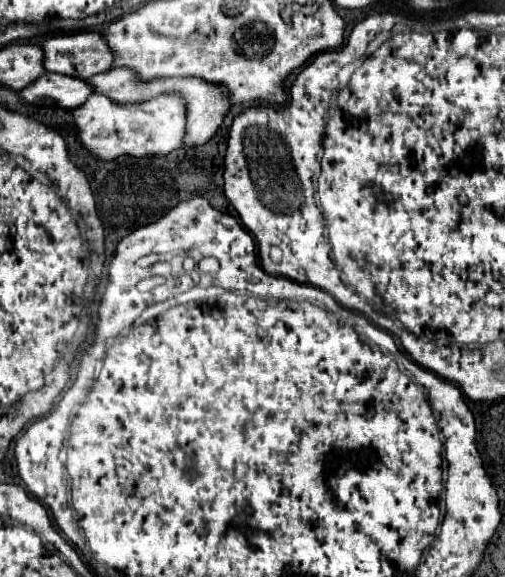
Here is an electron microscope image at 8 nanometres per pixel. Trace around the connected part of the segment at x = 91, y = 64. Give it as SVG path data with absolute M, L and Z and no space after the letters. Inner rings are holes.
M78 32L54 36L42 42L46 50L46 70L90 78L106 72L114 64L114 50L106 44L100 32Z

